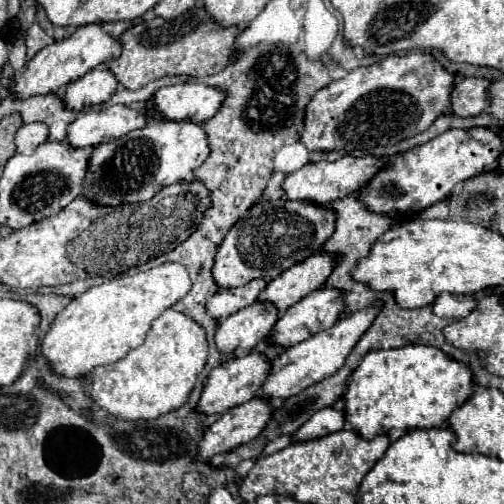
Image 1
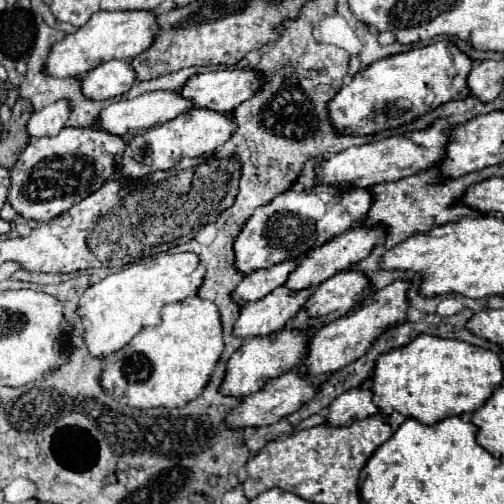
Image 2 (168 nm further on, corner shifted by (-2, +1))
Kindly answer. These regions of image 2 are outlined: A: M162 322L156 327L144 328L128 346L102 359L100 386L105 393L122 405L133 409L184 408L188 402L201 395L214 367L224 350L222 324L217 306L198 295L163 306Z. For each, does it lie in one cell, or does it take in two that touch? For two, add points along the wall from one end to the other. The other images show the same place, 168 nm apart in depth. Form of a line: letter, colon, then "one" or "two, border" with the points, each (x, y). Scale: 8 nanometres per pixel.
A: one

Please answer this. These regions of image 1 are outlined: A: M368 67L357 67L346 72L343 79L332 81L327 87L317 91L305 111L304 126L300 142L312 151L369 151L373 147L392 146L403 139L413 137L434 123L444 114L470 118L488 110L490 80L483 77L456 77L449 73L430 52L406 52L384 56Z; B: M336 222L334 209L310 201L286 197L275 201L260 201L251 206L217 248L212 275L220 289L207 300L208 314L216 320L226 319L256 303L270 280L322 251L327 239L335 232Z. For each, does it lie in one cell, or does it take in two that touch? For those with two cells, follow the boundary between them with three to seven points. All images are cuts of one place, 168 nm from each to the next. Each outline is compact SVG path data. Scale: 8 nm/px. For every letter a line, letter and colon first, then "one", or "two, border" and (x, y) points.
A: two, border (457, 77), (450, 92), (451, 112)
B: two, border (268, 281), (262, 277), (253, 278), (249, 282), (238, 286), (220, 289)

